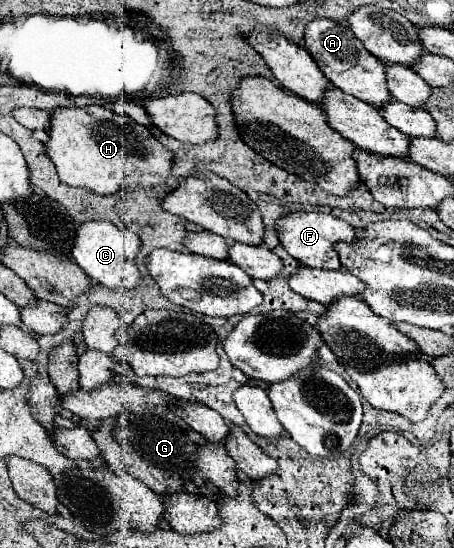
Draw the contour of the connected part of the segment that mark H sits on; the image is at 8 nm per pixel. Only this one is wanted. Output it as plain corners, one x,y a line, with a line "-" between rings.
98,104
56,108
50,116
44,152
54,162
62,182
88,188
96,194
116,194
122,188
136,188
138,184
164,184
172,166
172,152
168,152
146,126
140,126
126,116
118,116

